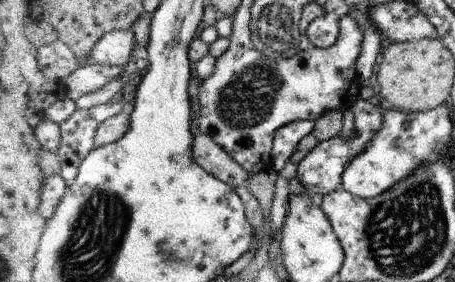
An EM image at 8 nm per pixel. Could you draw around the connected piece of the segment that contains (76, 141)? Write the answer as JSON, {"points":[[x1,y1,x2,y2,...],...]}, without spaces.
{"points":[[117,98,91,109,77,110,61,124,63,139,58,154,62,162,61,175,66,178,68,184,78,178,82,163,97,148,96,130,100,128,101,123,131,109,130,104]]}

